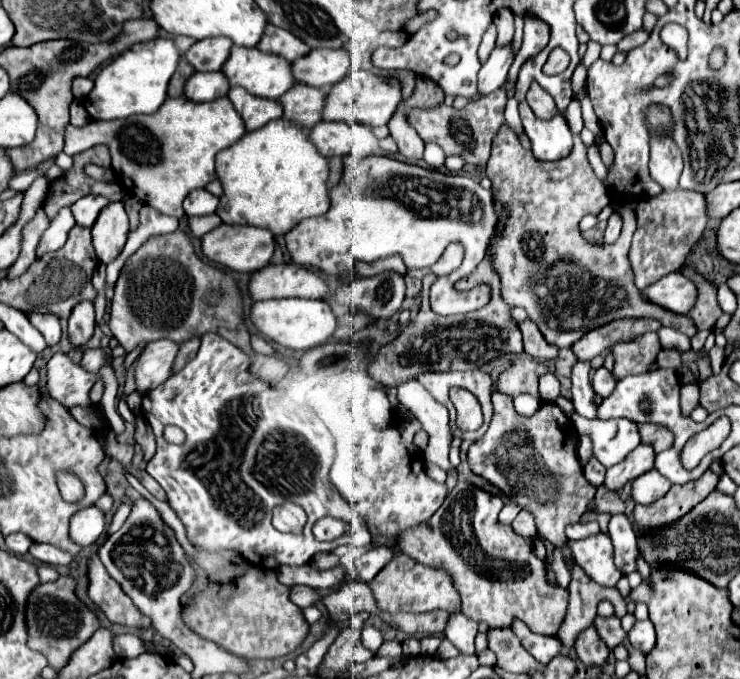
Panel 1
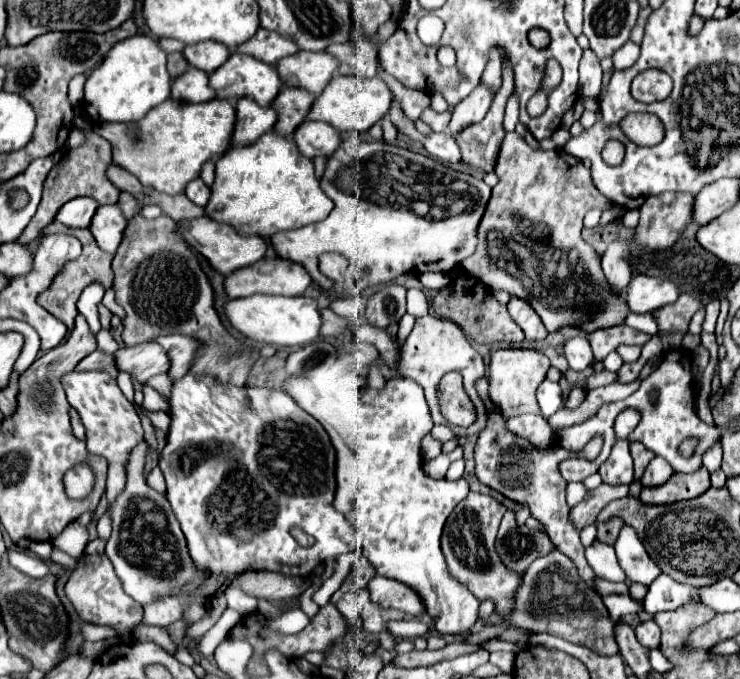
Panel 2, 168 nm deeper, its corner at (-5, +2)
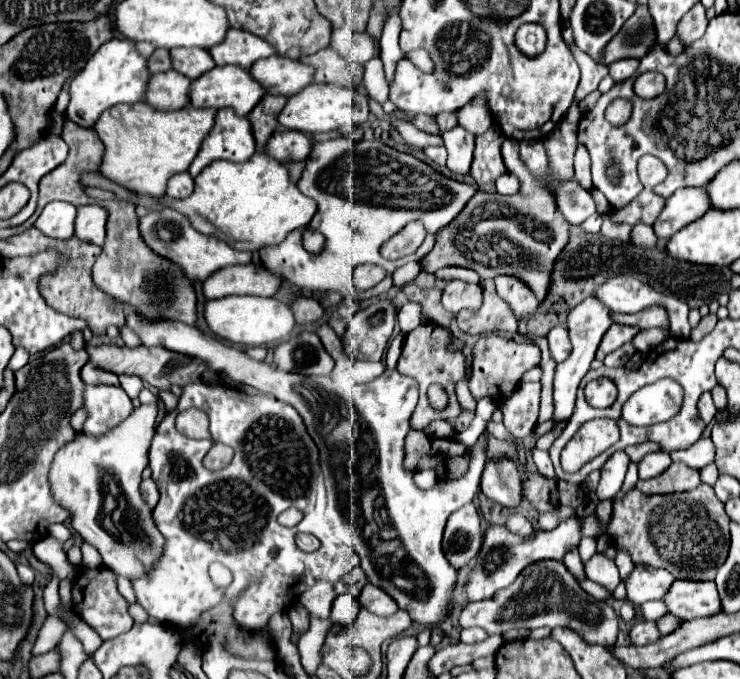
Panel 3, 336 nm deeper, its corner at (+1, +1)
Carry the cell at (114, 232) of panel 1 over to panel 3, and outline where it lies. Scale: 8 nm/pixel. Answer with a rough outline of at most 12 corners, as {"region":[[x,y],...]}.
{"region":[[99,205],[77,209],[75,235],[105,243],[107,211]]}

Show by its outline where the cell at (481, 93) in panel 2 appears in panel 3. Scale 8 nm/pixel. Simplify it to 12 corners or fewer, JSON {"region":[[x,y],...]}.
{"region":[[461,125],[441,131],[449,171],[469,173],[475,135]]}

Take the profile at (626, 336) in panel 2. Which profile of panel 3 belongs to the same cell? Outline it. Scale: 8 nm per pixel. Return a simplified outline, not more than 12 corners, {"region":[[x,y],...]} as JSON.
{"region":[[613,323],[597,349],[597,359],[629,343],[637,327]]}

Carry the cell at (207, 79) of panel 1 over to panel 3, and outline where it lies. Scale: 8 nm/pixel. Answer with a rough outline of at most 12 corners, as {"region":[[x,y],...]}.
{"region":[[171,69],[151,77],[145,99],[155,109],[189,105],[191,79]]}

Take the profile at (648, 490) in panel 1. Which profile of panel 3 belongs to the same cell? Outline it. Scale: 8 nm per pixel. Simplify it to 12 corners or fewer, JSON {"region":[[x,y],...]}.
{"region":[[663,451],[639,461],[639,479],[651,479],[671,465]]}

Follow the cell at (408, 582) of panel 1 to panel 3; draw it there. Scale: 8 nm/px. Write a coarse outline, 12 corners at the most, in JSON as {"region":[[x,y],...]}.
{"region":[[367,583],[359,603],[379,617],[399,609],[381,587]]}

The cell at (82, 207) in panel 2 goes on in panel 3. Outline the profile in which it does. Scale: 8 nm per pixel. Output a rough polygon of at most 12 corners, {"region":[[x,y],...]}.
{"region":[[51,201],[35,221],[49,237],[69,239],[77,207]]}

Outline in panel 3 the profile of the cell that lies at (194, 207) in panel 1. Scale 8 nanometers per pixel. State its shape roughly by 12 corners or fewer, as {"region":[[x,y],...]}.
{"region":[[177,173],[169,179],[167,195],[185,199],[193,193],[193,177]]}

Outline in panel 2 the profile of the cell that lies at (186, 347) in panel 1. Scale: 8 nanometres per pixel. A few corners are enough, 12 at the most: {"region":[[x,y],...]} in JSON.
{"region":[[159,374],[147,382],[151,388],[169,398],[171,378]]}

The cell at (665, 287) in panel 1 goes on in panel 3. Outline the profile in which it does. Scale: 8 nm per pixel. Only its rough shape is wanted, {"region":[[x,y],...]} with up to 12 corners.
{"region":[[613,277],[595,295],[615,313],[679,303],[637,277]]}

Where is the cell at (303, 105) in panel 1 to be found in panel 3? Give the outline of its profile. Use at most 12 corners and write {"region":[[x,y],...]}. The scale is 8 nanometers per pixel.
{"region":[[265,95],[249,113],[257,149],[263,149],[279,127],[283,95]]}

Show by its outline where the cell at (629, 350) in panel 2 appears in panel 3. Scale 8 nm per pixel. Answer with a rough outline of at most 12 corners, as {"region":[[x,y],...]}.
{"region":[[639,331],[633,347],[641,353],[665,341],[669,331]]}

